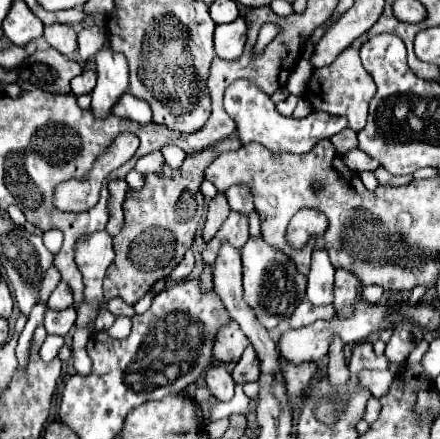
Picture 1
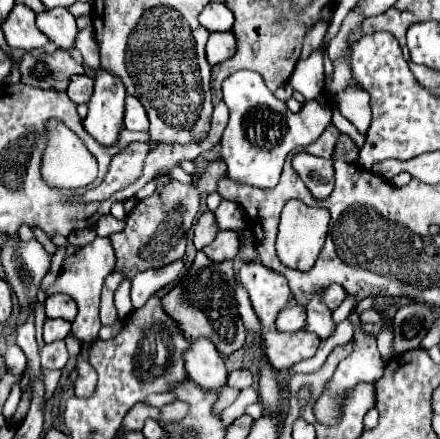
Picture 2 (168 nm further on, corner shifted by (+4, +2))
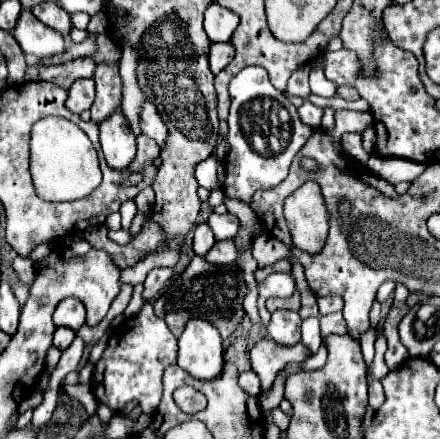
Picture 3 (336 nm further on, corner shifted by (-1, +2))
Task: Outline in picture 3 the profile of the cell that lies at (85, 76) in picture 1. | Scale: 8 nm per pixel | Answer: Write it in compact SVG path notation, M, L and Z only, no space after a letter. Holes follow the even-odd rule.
M78 79L72 83L66 99L66 109L72 113L82 113L90 109L94 101L94 81L92 79Z

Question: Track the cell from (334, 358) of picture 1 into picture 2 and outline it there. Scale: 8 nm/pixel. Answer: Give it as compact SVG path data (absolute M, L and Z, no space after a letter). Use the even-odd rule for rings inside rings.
M323 289L315 291L315 297L311 297L311 301L307 303L307 325L305 329L313 331L319 339L327 339L333 335L335 331L335 323L331 319L333 311L327 309L327 305L323 305Z

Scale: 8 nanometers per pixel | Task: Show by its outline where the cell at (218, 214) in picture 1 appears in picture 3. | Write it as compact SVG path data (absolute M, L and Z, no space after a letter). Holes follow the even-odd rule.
M200 223L194 231L194 253L196 255L206 255L212 245L214 245L214 233L210 231L210 227L206 223Z

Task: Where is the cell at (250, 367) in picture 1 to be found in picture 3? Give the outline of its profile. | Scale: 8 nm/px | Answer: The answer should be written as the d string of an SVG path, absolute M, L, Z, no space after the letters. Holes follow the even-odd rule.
M246 371L246 373L240 373L240 387L250 393L252 397L258 397L260 395L260 379L252 373L252 371Z

